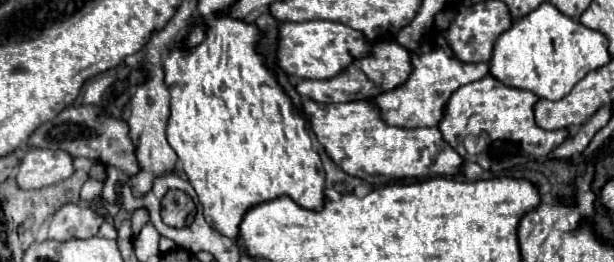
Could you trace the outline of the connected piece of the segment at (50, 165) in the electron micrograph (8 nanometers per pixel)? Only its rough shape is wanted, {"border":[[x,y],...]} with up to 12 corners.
{"border":[[28,150],[20,156],[16,182],[34,190],[74,174],[62,150]]}

